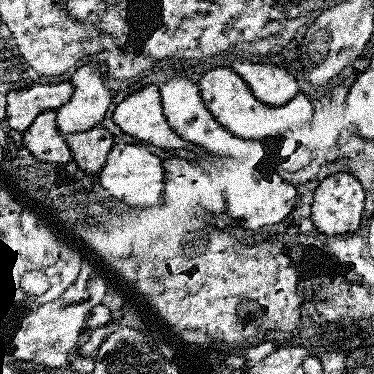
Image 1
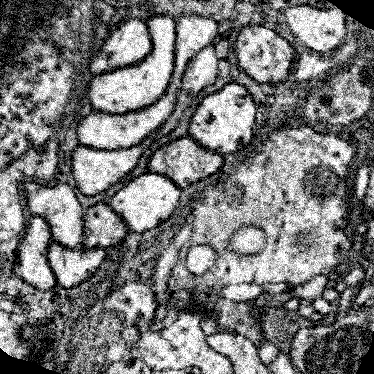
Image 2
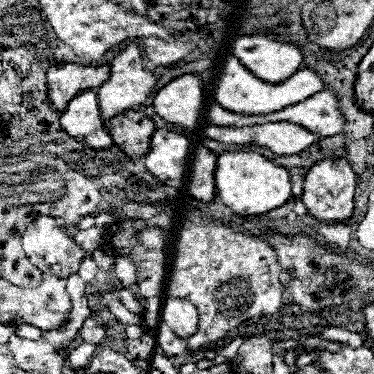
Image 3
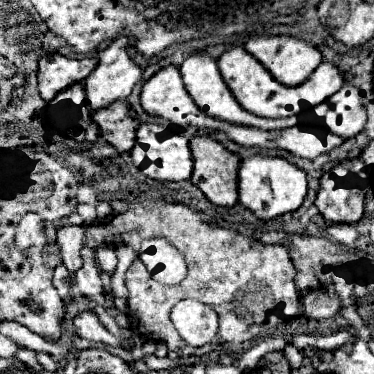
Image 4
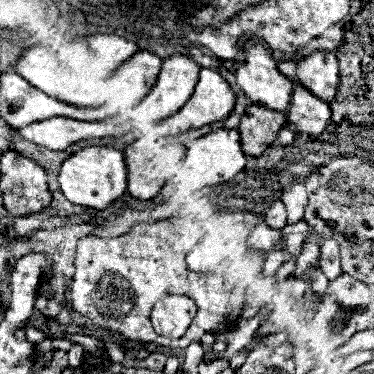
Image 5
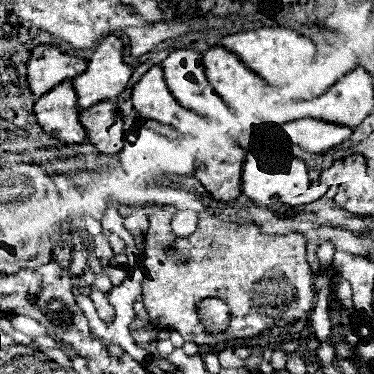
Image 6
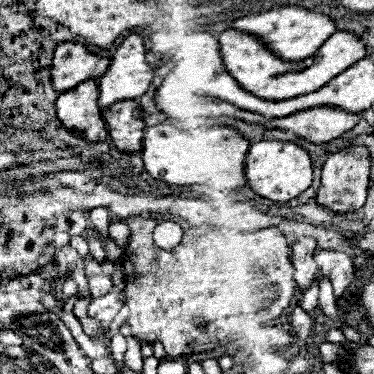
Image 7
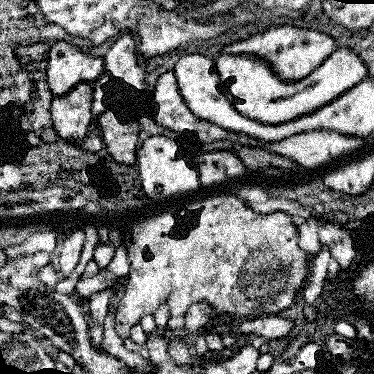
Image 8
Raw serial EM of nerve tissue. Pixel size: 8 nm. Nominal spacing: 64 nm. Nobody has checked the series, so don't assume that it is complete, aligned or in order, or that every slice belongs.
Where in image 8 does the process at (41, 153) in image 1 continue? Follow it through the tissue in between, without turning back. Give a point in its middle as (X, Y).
(73, 117)

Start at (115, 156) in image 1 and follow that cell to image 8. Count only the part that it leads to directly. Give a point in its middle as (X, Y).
(166, 172)

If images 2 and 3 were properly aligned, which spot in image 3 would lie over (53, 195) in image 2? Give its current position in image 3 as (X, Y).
(135, 76)

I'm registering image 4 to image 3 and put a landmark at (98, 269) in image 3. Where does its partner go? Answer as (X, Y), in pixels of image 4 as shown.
(84, 265)

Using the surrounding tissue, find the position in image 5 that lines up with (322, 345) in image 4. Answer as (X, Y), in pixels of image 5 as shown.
(45, 339)

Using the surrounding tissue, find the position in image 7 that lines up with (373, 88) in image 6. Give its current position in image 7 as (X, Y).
(373, 82)

